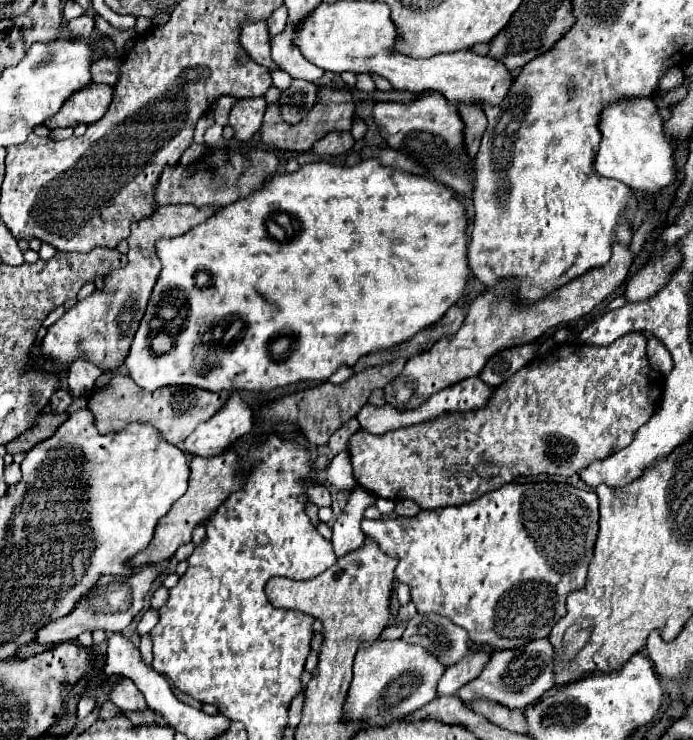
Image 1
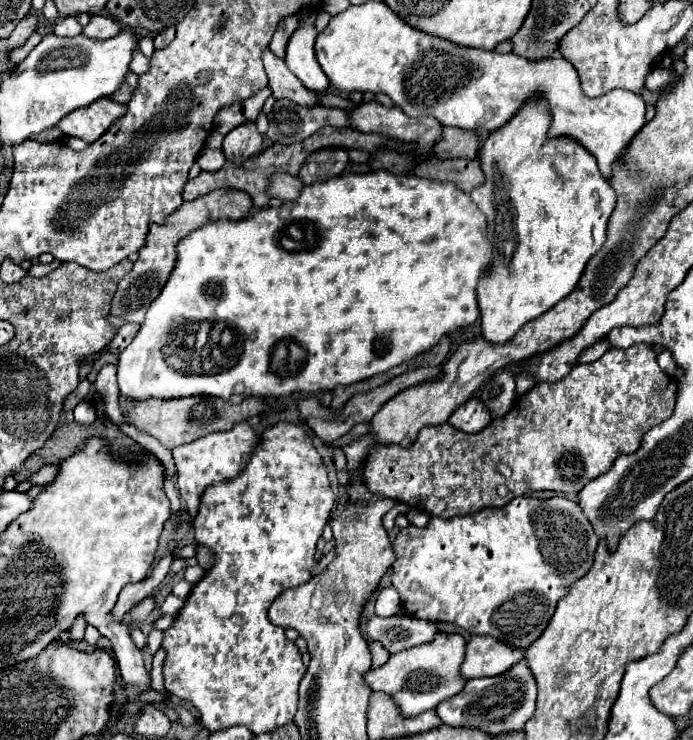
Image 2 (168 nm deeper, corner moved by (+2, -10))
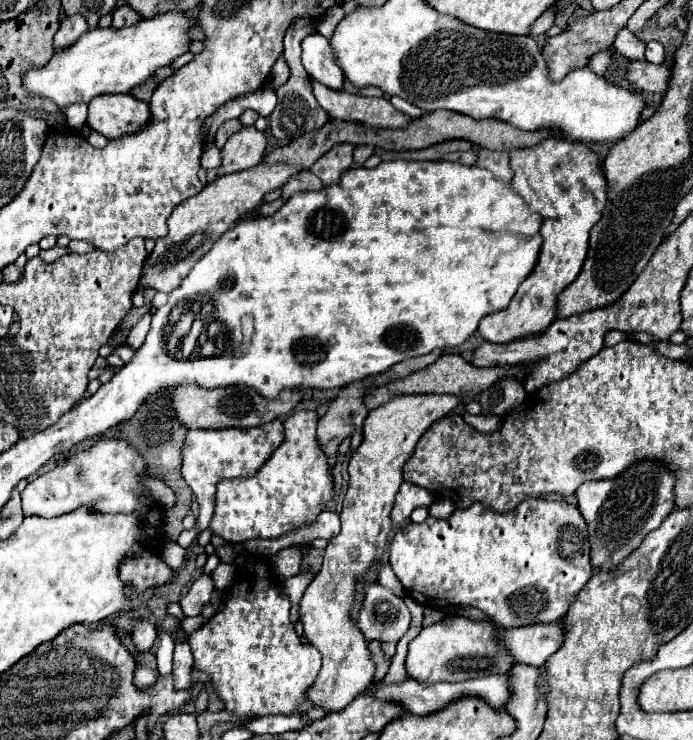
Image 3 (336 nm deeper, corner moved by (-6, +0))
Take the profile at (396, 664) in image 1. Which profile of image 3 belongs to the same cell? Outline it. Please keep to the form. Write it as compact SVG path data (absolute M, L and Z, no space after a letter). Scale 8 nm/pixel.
M444 617L442 621L424 627L420 635L410 643L406 657L406 671L416 681L450 681L460 683L476 677L486 677L490 673L506 673L512 667L508 653L496 645L496 629L500 629L490 619L470 621L466 617Z

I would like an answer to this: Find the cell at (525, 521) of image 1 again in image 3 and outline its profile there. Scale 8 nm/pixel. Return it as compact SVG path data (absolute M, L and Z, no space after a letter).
M524 499L508 513L496 513L486 505L458 509L448 519L428 517L424 523L402 525L390 543L390 565L406 593L426 607L472 605L484 611L500 627L520 627L532 623L554 623L564 617L576 593L592 577L590 541L586 521L578 507L564 501Z

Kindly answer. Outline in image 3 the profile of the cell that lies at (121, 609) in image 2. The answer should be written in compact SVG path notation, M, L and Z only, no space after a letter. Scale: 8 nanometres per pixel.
M274 419L266 425L240 429L235 427L224 429L190 429L186 443L182 447L182 477L194 491L194 497L200 507L200 517L198 523L192 531L184 531L178 537L178 543L182 547L190 547L192 541L196 539L198 531L206 529L210 525L210 519L214 515L216 507L216 485L222 479L232 479L232 477L252 477L258 473L258 469L268 461L268 455L274 453L276 447L284 441L284 425L280 419Z

